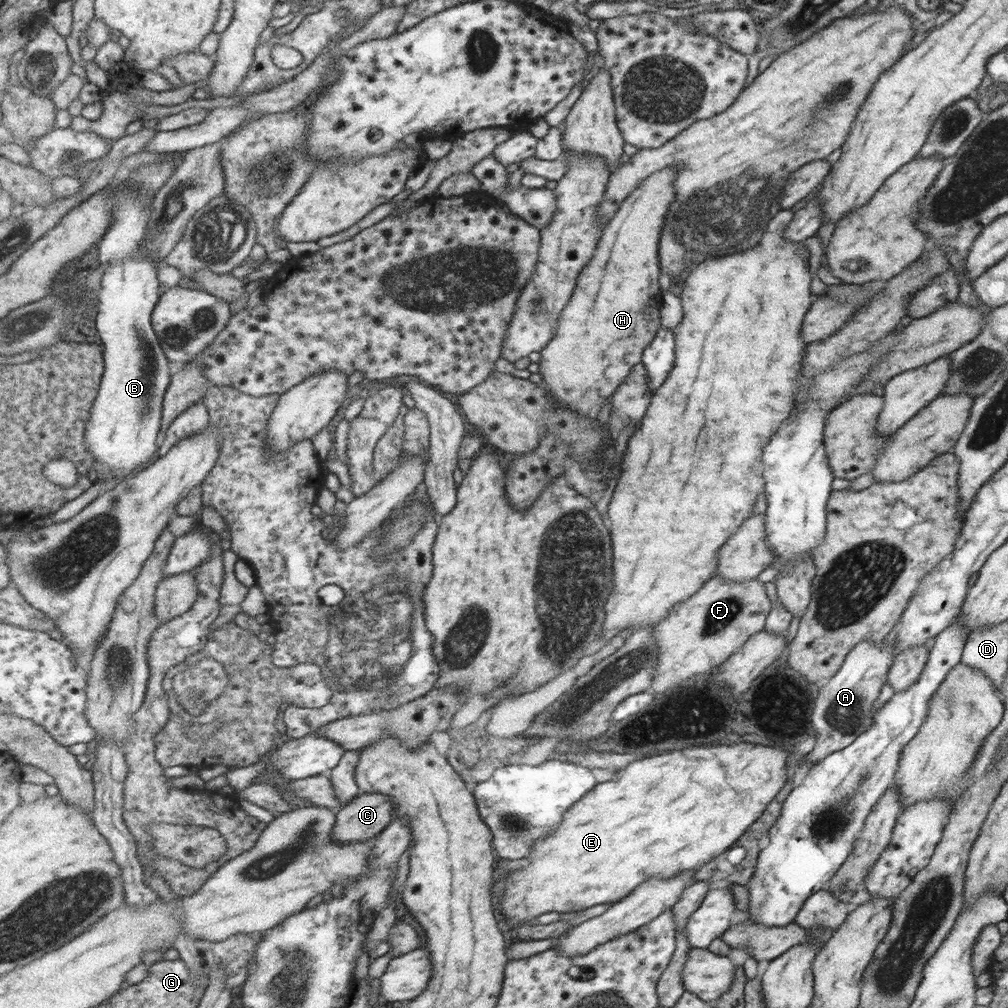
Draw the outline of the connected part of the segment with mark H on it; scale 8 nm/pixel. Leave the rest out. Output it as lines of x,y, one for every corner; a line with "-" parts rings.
668,166
663,170
658,170
650,174
637,188
635,188
625,201
617,208
616,214
605,223
603,235
598,242
598,247
594,253
594,257
589,261
588,266
581,272
576,284
576,290
567,307
564,308
562,317
560,318
560,328
558,328
556,338
552,340
541,352
539,360
539,372
543,376
542,384
550,392
549,396
557,400
557,404
565,410
575,410
579,412
579,416
583,418
594,418
597,410
611,402
613,391
624,382
628,372
632,367
640,362
643,358
644,348
652,342
653,334
659,329
659,286
657,286
657,278
659,278
659,250
657,250
657,240
660,238
659,228
663,228
663,220
667,219
668,206
675,200
675,191
672,187
672,180
675,176
676,166

